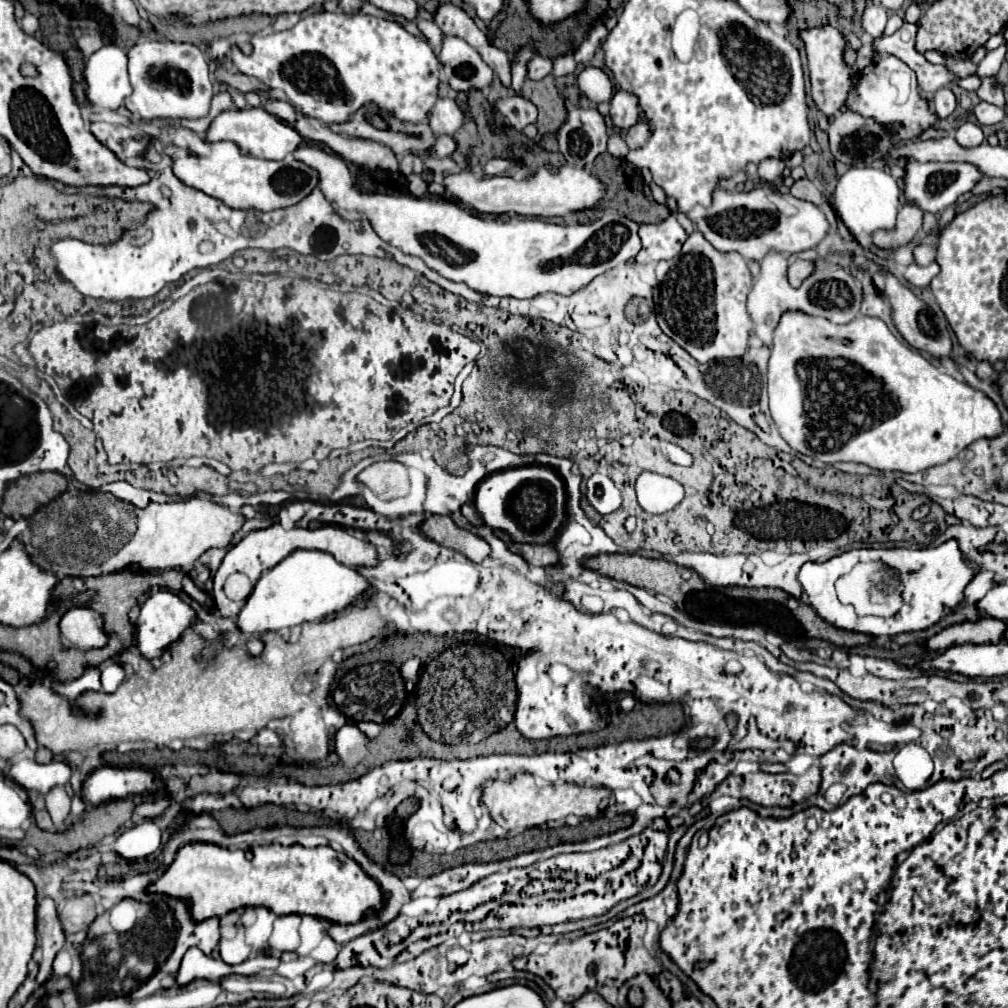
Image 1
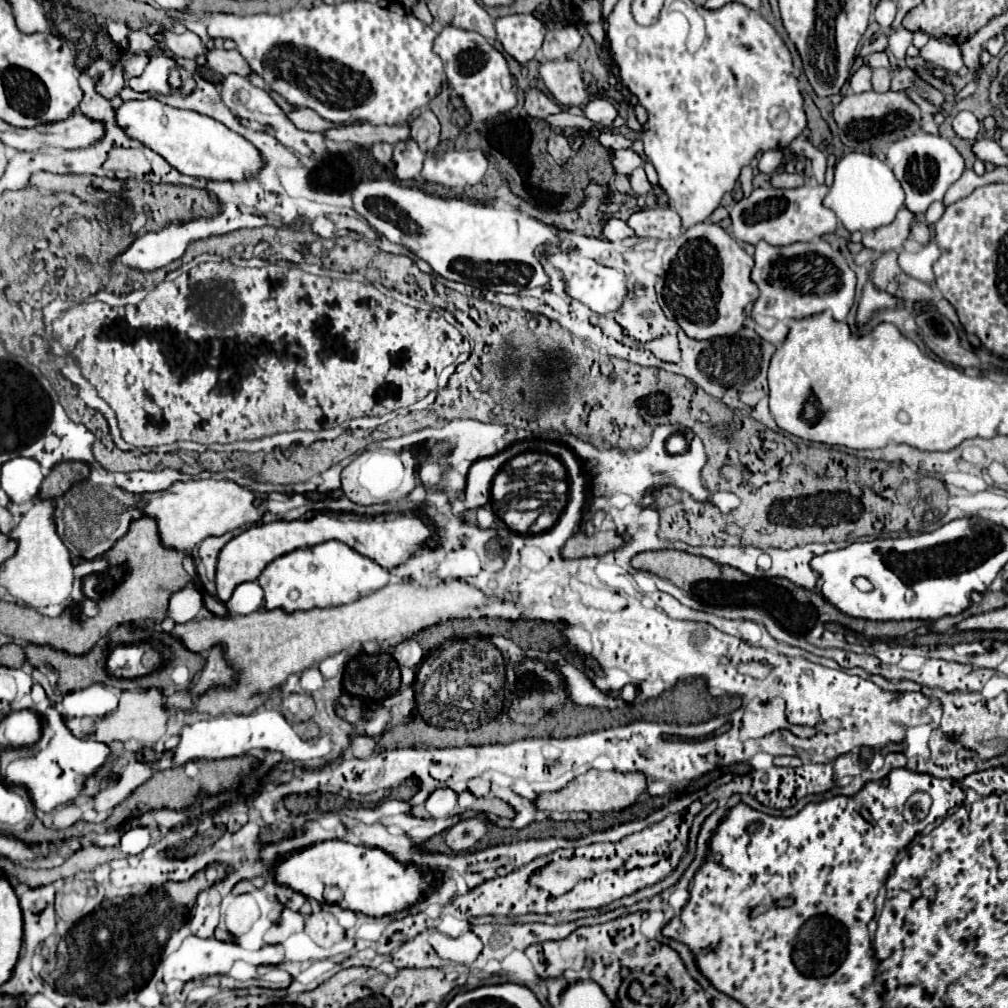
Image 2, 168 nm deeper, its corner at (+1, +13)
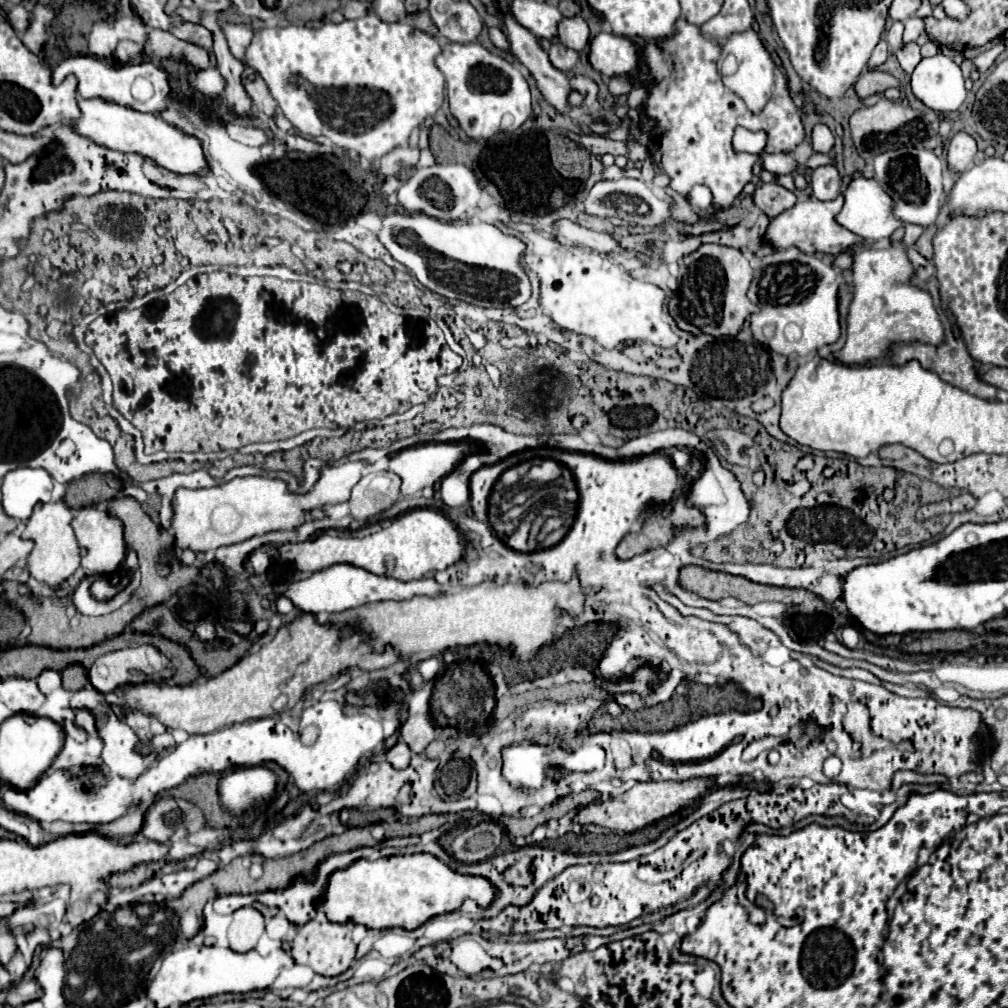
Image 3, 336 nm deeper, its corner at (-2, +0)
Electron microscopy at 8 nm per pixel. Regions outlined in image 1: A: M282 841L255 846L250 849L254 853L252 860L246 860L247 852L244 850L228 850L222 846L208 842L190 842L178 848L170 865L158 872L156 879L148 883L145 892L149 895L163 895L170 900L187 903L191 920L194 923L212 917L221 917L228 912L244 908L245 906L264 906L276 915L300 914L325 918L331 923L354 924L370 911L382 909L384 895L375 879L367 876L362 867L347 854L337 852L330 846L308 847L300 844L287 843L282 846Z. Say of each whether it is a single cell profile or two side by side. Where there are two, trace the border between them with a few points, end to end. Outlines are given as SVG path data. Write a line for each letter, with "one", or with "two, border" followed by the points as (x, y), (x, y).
A: one

